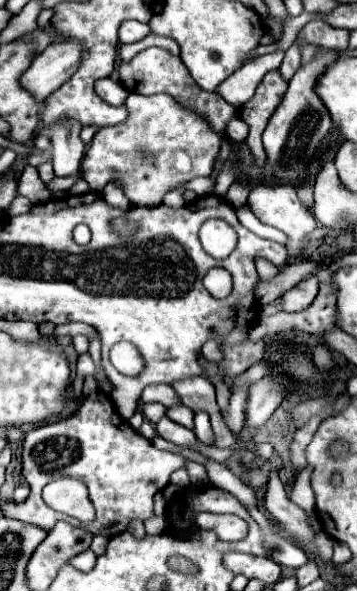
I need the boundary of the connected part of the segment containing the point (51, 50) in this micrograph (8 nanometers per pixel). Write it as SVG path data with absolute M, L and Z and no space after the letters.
M56 40L42 54L38 54L26 74L22 74L22 86L30 90L38 100L48 98L82 62L82 42Z

